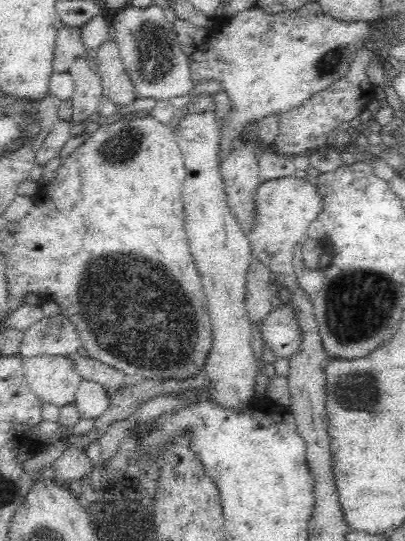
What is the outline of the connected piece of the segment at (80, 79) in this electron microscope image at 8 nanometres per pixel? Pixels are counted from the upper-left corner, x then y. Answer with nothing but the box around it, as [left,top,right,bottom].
[67,56,104,124]

